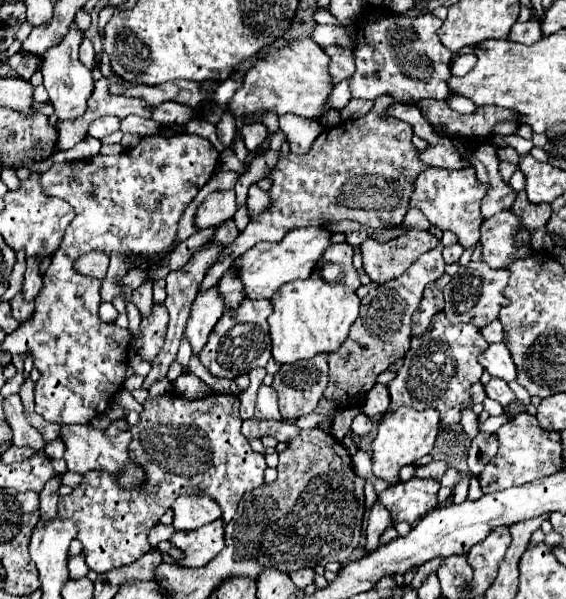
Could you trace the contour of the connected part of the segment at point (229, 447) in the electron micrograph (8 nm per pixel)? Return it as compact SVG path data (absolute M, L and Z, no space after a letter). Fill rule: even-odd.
M209 394L201 400L183 400L179 396L161 396L149 398L141 414L139 424L131 428L133 442L129 446L133 458L145 468L147 482L141 490L119 490L111 474L89 472L83 476L81 486L77 486L69 496L59 498L57 516L73 520L77 524L77 540L83 544L83 554L87 566L101 574L119 566L135 562L151 546L147 534L155 528L161 516L173 506L179 496L187 494L207 494L223 510L223 520L231 522L239 500L245 492L263 484L263 472L267 468L265 456L251 450L249 440L241 434L241 416L239 416L239 398L233 394Z

